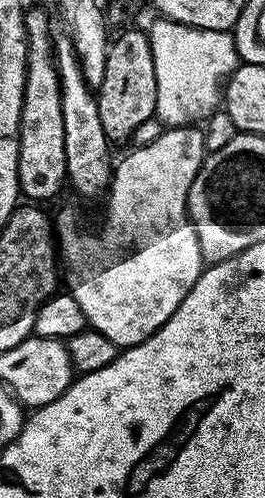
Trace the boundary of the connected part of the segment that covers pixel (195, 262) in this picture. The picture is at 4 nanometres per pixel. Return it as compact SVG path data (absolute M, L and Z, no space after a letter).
M186 125L183 127L169 127L162 130L159 137L155 137L155 141L151 141L151 145L146 147L133 147L130 150L130 155L120 164L116 164L113 173L113 182L109 185L107 192L107 200L109 204L105 207L105 220L101 223L101 228L98 229L97 235L93 231L84 231L83 228L77 224L77 219L71 212L65 211L61 215L61 220L56 220L55 235L59 240L59 255L65 263L69 266L69 287L75 301L79 301L79 305L85 314L86 324L92 330L103 333L103 337L107 337L119 349L126 347L135 347L138 343L142 343L147 337L151 337L156 331L161 328L168 319L173 316L175 309L179 309L179 305L183 301L183 297L187 297L189 290L195 285L195 281L201 276L203 270L203 260L201 257L201 250L199 249L199 237L195 233L195 225L189 220L189 190L195 181L195 177L199 173L199 169L203 165L206 157L205 149L205 133L200 126Z

